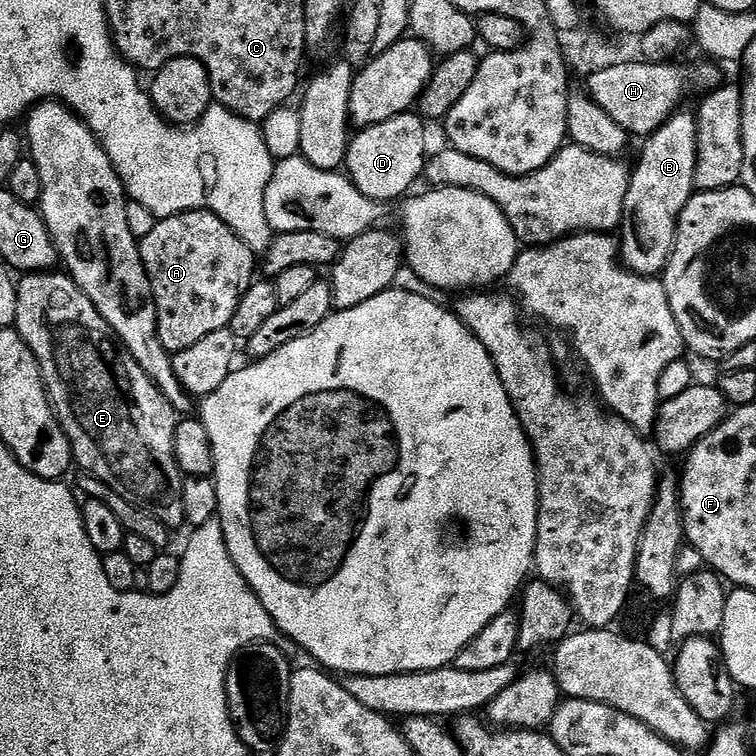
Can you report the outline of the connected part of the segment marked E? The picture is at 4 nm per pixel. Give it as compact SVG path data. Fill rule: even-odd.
M60 270L25 275L17 283L16 297L18 310L14 327L38 362L52 410L68 435L73 461L79 467L81 464L85 473L97 476L106 482L106 486L122 494L126 502L150 509L169 530L185 527L180 495L186 477L180 471L174 454L177 405L168 401L158 386L154 386L146 370L134 362L115 330L108 325L106 318L102 318L102 314L98 314L94 302L90 302L71 276Z

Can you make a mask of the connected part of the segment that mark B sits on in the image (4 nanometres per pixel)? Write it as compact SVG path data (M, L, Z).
M681 110L643 141L640 161L634 164L630 190L624 199L624 218L618 229L624 267L640 276L659 277L668 267L676 231L686 202L697 191L698 134L696 117Z

